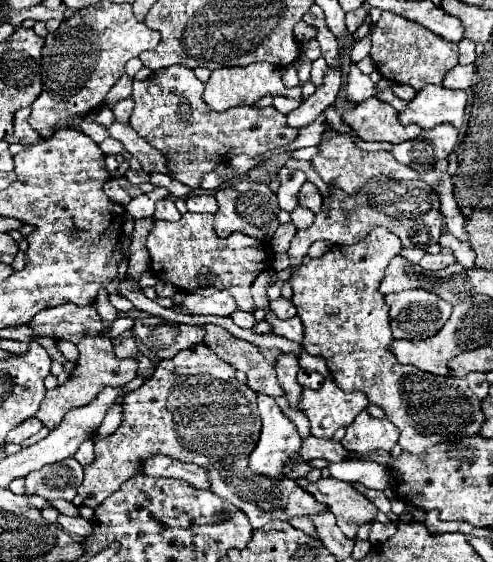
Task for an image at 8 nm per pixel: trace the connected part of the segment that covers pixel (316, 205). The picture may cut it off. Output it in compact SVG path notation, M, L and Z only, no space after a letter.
M306 182L306 184L302 186L298 200L300 200L300 206L312 210L314 214L318 214L318 212L322 210L322 196L320 196L318 188L316 188L312 182Z

